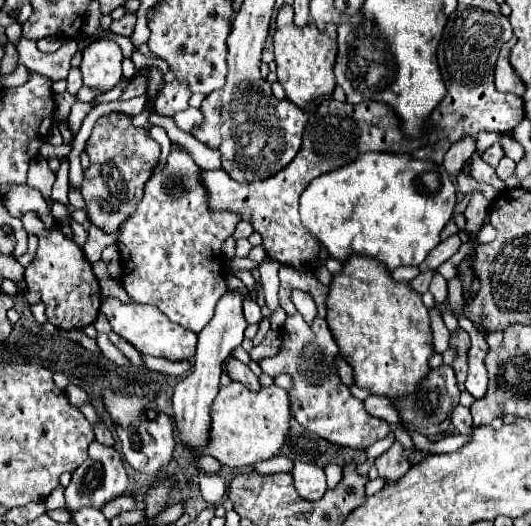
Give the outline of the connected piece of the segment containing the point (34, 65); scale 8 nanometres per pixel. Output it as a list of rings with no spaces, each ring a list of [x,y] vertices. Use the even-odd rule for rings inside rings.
[[[21,38],[17,50],[19,50],[19,64],[23,64],[25,68],[43,78],[49,78],[51,82],[57,82],[61,78],[67,78],[69,62],[77,52],[77,40],[65,40],[57,52],[45,54],[39,48],[35,48],[33,40]]]

